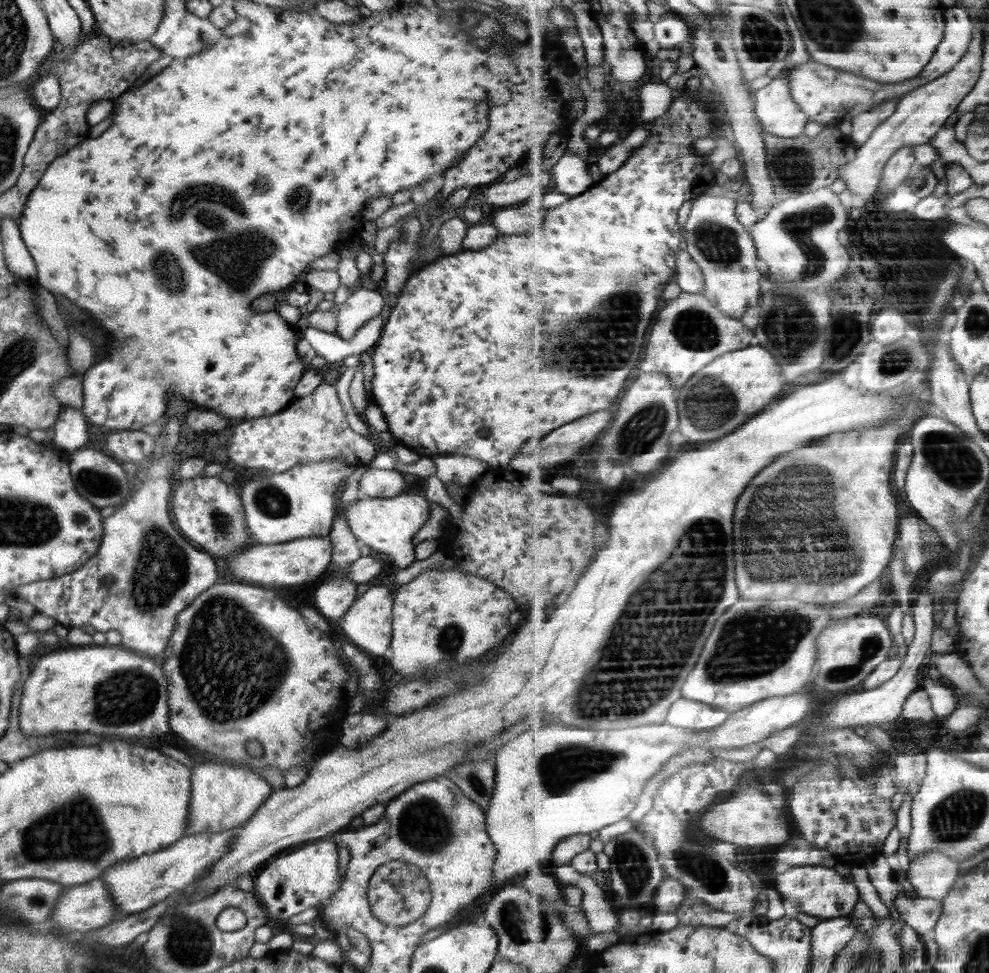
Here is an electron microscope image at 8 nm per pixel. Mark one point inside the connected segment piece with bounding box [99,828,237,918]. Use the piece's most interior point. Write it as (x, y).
(138, 883)

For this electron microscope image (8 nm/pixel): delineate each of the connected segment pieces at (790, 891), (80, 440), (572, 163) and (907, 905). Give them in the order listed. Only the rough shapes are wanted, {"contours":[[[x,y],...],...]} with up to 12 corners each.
{"contours":[[[834,867],[780,870],[792,910],[823,920],[852,915],[860,892]],[[63,405],[52,444],[69,455],[86,444],[88,420]],[[566,152],[551,185],[571,197],[596,184],[588,160]],[[900,894],[896,909],[919,935],[935,930],[944,899]]]}

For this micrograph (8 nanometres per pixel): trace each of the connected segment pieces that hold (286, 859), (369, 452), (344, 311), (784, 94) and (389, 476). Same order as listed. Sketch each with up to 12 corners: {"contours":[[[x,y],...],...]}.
{"contours":[[[331,839],[276,856],[254,874],[269,915],[323,910],[340,887]],[[323,382],[280,412],[238,424],[236,464],[276,474],[328,457],[367,465]],[[367,288],[352,291],[336,306],[334,333],[350,340],[382,313],[384,300]],[[777,76],[754,92],[766,132],[784,138],[805,134],[810,116]],[[368,468],[358,488],[372,498],[406,490],[400,472]]]}

